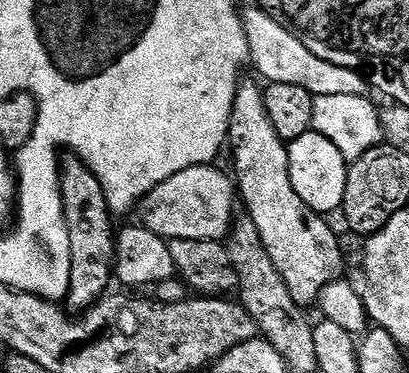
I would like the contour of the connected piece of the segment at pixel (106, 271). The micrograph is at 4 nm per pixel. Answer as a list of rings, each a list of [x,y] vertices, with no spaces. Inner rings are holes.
[[[67,152],[60,157],[59,191],[69,232],[71,257],[65,306],[68,311],[82,312],[95,305],[112,289],[115,278],[117,226],[111,223],[113,215],[105,200],[105,188],[101,188],[101,180],[97,180],[97,176],[76,154]]]

